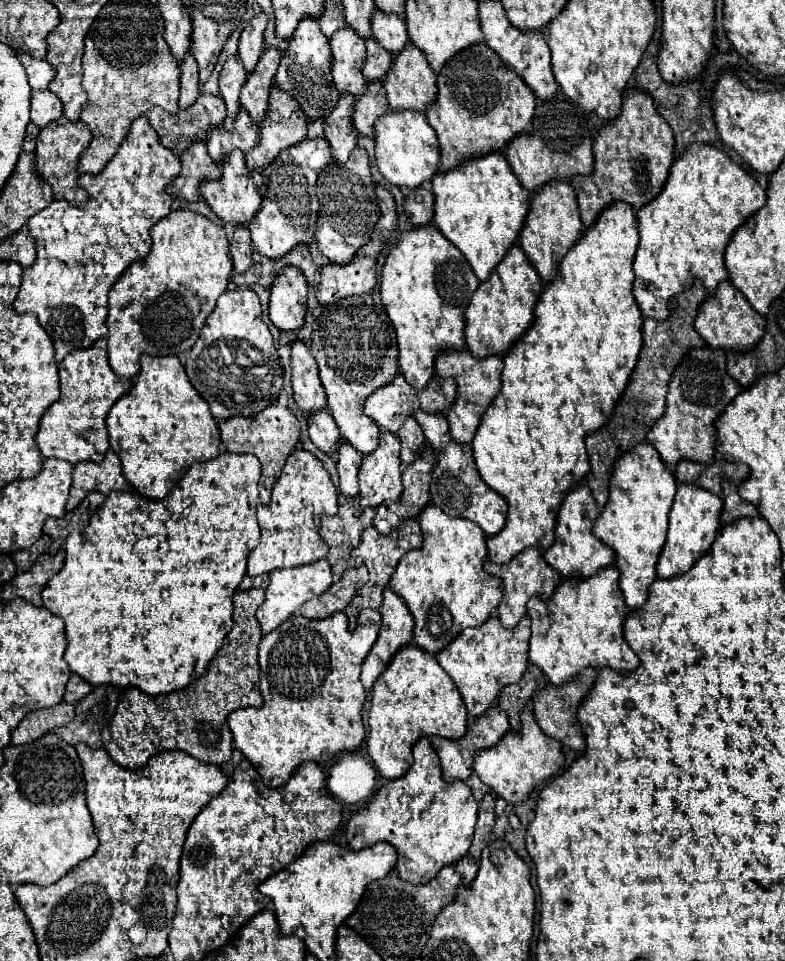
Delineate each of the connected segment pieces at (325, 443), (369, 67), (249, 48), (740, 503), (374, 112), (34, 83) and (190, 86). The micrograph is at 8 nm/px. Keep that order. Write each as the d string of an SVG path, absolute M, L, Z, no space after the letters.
M326 409L316 411L316 413L310 415L310 419L308 419L308 437L320 451L324 451L330 457L338 451L340 431L338 431L334 419L330 417L330 413Z
M372 39L366 41L366 49L368 49L368 57L362 69L366 81L384 81L386 73L392 67L392 59L394 59L392 53L388 53L384 47L378 45L378 41Z
M258 13L252 21L250 27L246 27L240 35L240 43L238 43L238 59L242 61L244 69L248 73L254 71L254 65L258 65L260 55L264 53L264 29L266 29L268 17L266 13Z
M730 493L728 497L724 497L724 503L726 505L722 511L722 525L728 525L728 523L742 519L742 517L756 517L758 515L758 509L752 503L740 499L736 493Z
M368 83L366 93L356 99L354 127L358 135L374 139L374 121L390 111L382 83Z
M18 53L18 59L20 59L20 63L24 65L24 69L28 73L28 85L32 87L32 91L46 89L48 83L54 79L54 69L46 59L38 61L38 59L32 59L26 53Z
M188 53L180 65L182 69L182 87L180 87L180 109L188 109L196 97L200 95L200 83L198 83L198 67L194 57Z

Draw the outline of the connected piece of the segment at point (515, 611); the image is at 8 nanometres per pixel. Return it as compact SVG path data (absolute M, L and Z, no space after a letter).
M530 547L530 549L524 549L520 555L516 555L510 563L506 565L500 565L500 579L504 581L504 599L502 603L498 605L498 619L502 621L504 627L508 629L514 629L514 625L520 623L520 619L526 615L526 603L530 597L538 595L538 597L544 597L544 599L550 599L552 593L556 591L556 587L560 585L560 575L556 573L556 569L552 569L540 549L536 547Z

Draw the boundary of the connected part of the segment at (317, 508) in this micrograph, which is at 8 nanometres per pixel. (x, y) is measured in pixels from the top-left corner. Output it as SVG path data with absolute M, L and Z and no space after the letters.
M296 449L282 469L274 485L270 505L258 507L258 523L262 537L248 557L248 575L264 575L280 567L298 567L320 561L328 553L328 545L320 537L320 521L324 515L338 513L338 489L334 487L324 465L308 451Z

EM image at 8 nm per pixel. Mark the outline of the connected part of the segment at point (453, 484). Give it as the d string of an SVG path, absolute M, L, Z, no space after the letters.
M414 411L414 419L420 423L426 439L430 441L432 449L436 451L438 463L432 471L432 485L430 485L430 495L432 495L432 503L436 507L440 507L446 515L450 517L462 517L462 519L470 519L476 525L482 527L484 535L496 535L498 531L502 531L504 521L506 521L506 511L508 511L508 503L502 495L498 495L496 491L492 491L480 477L474 459L472 459L472 447L470 445L460 445L450 437L448 431L448 421L444 415L430 415L424 411Z

